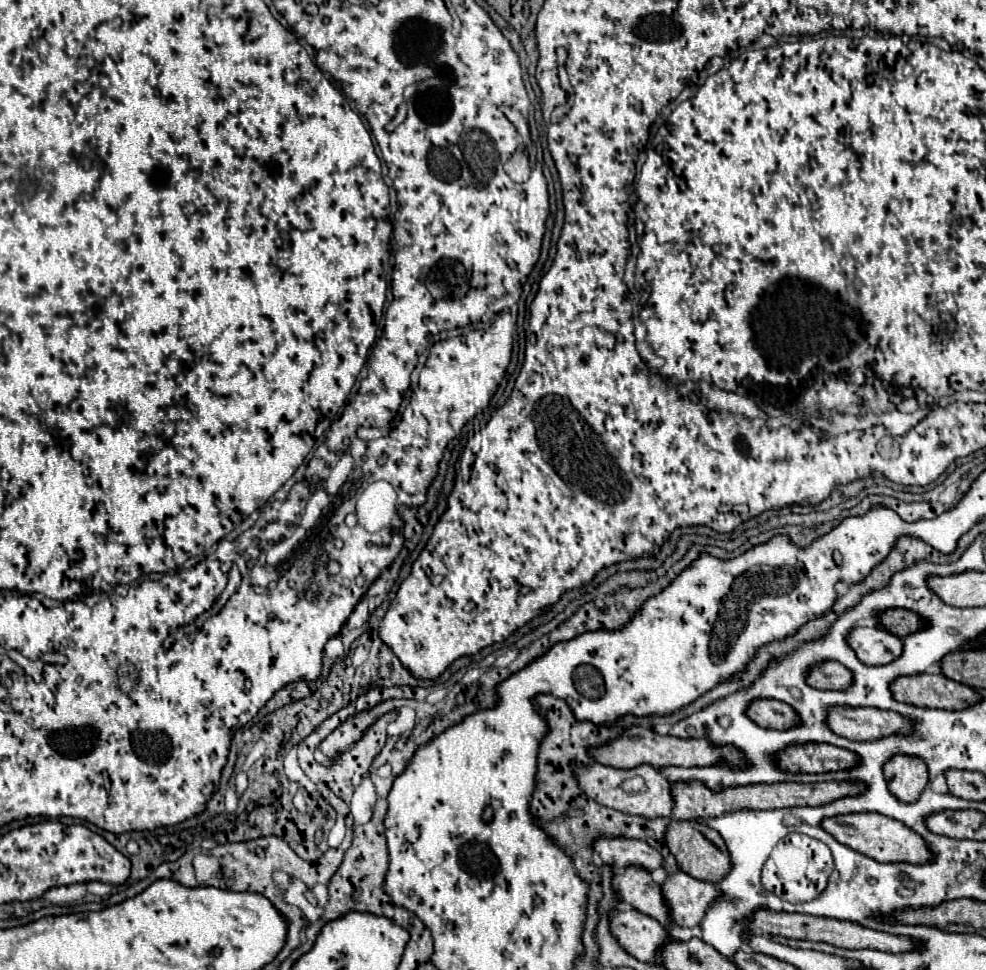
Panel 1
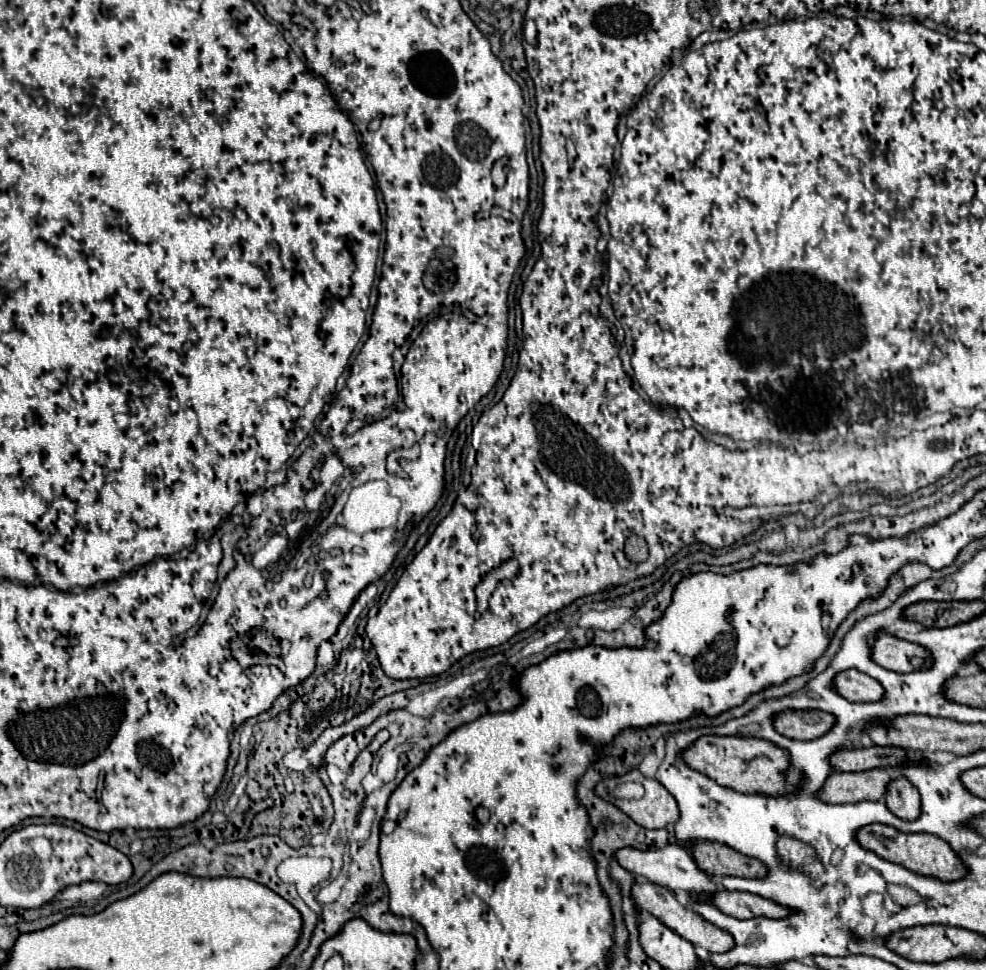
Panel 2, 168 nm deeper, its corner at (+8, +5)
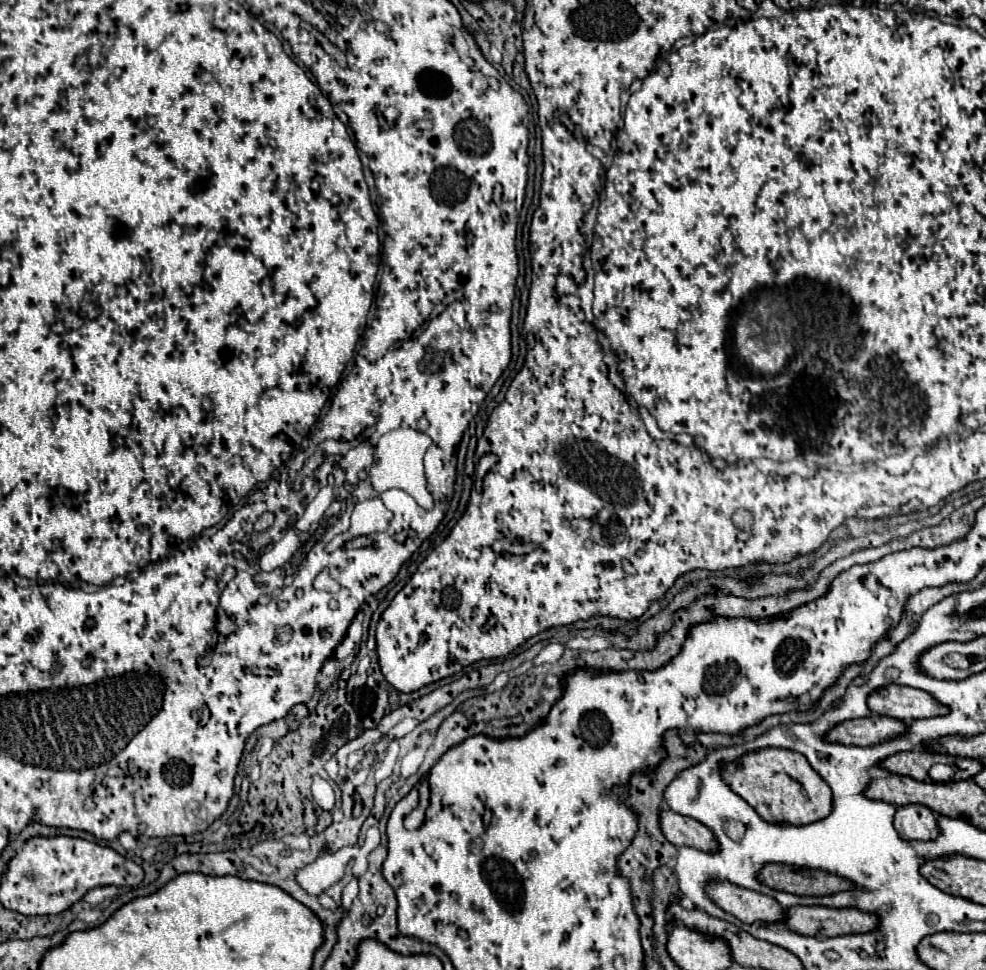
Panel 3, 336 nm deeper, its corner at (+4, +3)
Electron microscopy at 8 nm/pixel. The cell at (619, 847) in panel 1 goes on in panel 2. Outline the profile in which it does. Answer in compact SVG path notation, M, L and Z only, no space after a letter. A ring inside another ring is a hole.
M679 843L667 845L663 849L655 849L655 851L639 851L635 847L621 847L619 851L615 851L615 859L619 861L619 865L623 869L631 871L635 877L663 885L671 891L675 891L675 889L685 889L689 893L715 893L717 891L713 877L699 871L691 853Z

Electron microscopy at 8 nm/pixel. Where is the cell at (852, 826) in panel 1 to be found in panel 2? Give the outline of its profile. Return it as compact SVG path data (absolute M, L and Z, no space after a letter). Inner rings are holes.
M871 823L865 825L857 831L857 841L863 849L873 851L885 861L899 863L919 875L933 875L941 881L955 881L965 875L965 865L961 863L959 855L937 835L927 835L927 833L903 833L891 825L883 823Z

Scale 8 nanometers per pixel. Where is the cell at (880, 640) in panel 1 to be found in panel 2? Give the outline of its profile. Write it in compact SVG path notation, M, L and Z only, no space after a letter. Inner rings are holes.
M879 631L871 643L871 659L885 669L909 673L929 665L929 653L915 643L903 641L889 631Z

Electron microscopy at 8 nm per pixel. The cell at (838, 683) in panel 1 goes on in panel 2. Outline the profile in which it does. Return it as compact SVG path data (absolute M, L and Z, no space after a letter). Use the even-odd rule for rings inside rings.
M841 671L835 675L835 691L849 701L879 701L883 695L883 687L869 675L861 671Z

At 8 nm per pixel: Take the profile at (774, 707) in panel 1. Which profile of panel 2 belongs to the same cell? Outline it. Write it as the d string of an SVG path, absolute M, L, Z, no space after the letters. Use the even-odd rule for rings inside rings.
M787 709L773 715L773 727L791 739L815 739L831 729L833 715L823 711L795 711Z

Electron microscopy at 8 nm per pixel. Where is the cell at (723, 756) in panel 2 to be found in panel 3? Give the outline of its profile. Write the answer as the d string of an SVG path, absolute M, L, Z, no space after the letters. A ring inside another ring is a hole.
M759 749L723 767L723 779L741 795L761 819L773 825L809 825L831 813L833 793L829 785L811 769L801 753L787 749Z

